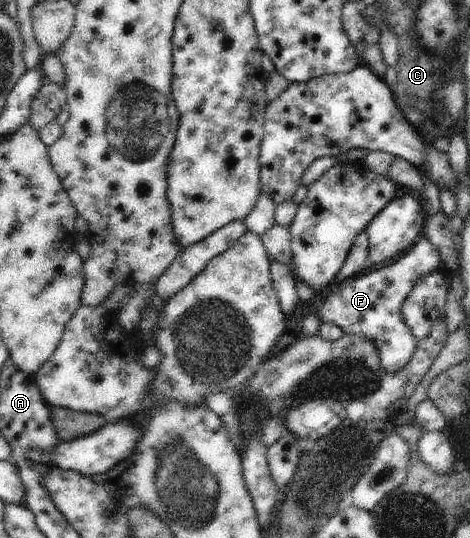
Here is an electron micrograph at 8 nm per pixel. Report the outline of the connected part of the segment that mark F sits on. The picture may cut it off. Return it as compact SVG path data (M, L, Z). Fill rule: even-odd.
M426 236L419 237L393 263L384 268L368 268L364 274L342 282L336 292L326 298L318 313L322 323L333 322L340 326L344 333L360 333L373 340L379 350L383 369L392 374L402 370L416 350L414 335L403 321L400 312L404 299L422 277L442 267L438 248Z

